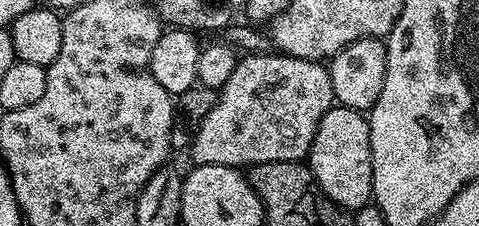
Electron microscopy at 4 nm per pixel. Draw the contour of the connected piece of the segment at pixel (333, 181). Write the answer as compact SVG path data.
M332 106L320 119L311 151L305 157L319 189L344 210L364 208L372 203L373 162L371 161L371 125L368 117L351 108Z

